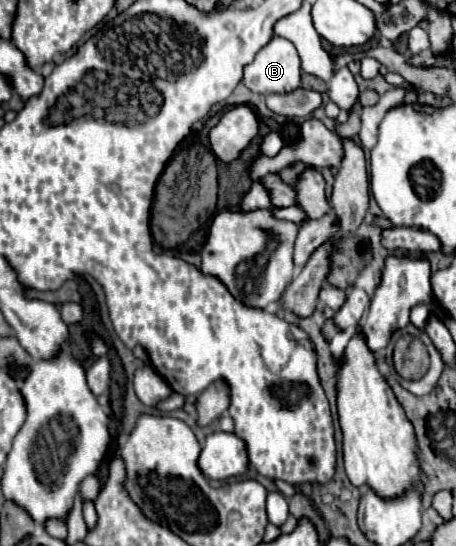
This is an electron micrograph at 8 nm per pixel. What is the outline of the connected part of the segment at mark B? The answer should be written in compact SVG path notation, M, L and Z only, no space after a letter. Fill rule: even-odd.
M273 37L245 67L243 83L261 95L291 93L301 87L301 61L295 45L283 37Z

